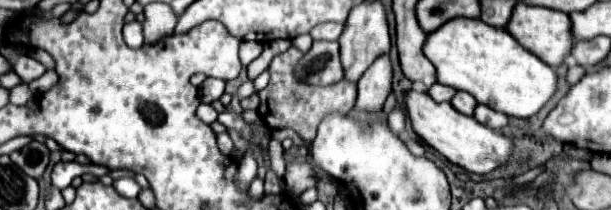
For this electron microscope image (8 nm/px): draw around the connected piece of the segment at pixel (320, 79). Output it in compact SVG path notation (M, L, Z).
M316 40L312 48L300 58L298 66L294 68L294 76L304 84L312 86L330 86L344 78L338 42L322 42Z

